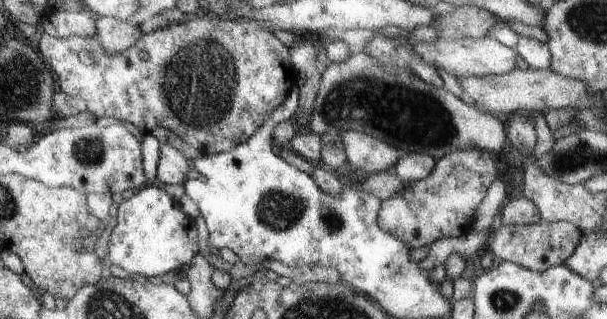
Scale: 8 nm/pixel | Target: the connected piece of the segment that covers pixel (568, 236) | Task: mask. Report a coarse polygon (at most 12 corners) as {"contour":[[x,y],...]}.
{"contour":[[497,223],[485,251],[543,273],[579,247],[573,223]]}

